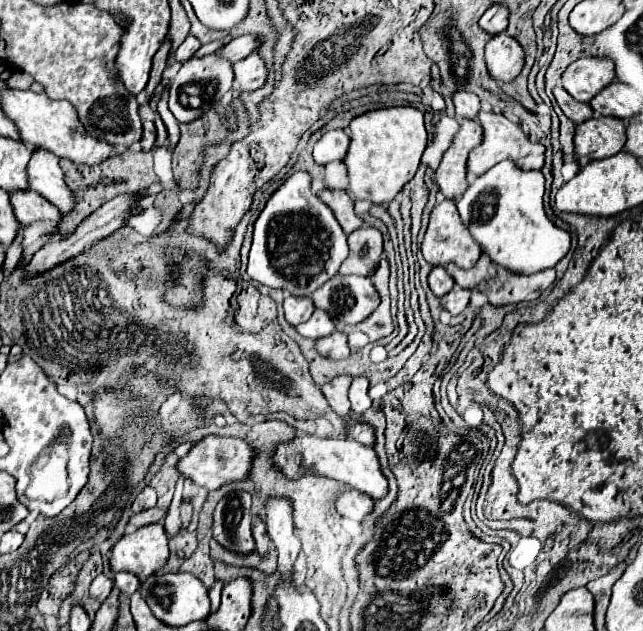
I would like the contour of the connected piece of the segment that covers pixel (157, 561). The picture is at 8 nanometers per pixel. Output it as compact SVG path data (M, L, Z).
M163 523L141 527L135 533L123 535L111 549L111 569L115 573L129 571L145 581L149 573L157 573L169 559L167 533Z

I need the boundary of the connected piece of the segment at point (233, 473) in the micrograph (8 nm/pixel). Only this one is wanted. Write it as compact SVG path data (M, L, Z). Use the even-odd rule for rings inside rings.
M209 435L203 441L199 441L197 445L193 445L191 451L179 461L179 473L183 473L195 485L201 485L201 487L207 487L209 491L215 491L227 483L243 481L253 467L255 453L257 451L243 439Z

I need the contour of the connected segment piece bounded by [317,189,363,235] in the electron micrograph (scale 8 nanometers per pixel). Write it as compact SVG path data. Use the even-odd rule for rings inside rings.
M323 189L317 193L335 213L335 219L343 227L343 231L349 235L355 229L363 225L363 221L353 213L353 199L349 197L347 191L333 191L333 189Z

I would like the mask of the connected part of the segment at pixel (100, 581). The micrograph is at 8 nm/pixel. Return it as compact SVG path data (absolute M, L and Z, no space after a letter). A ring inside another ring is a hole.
M99 575L99 577L93 579L91 589L89 589L89 595L93 599L97 599L97 601L103 601L103 599L109 597L111 589L113 589L113 581L109 577L105 577L105 575Z

